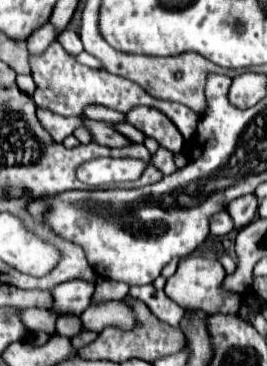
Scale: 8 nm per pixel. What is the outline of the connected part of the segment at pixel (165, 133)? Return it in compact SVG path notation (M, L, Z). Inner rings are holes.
M133 107L133 111L125 113L125 119L147 137L157 139L165 149L173 153L179 153L185 143L183 135L177 131L177 127L173 127L173 121L153 107Z

